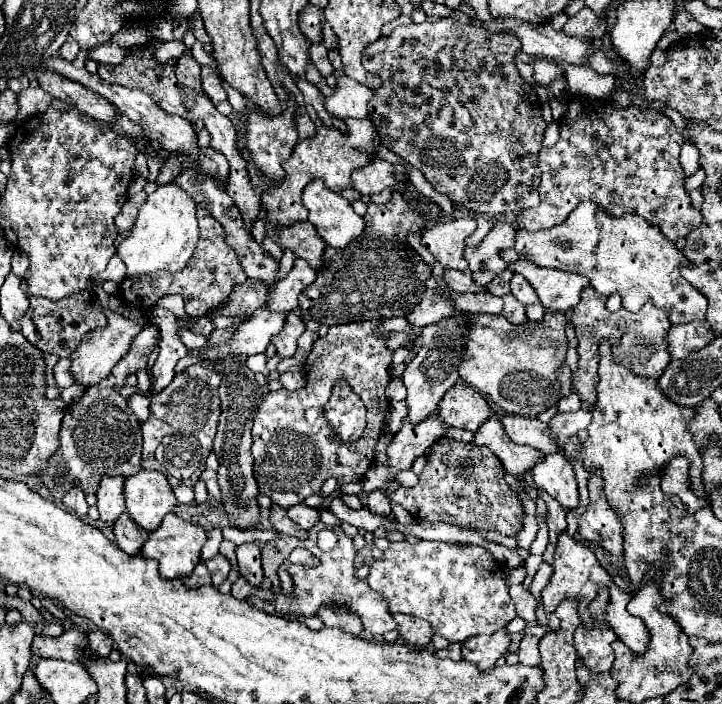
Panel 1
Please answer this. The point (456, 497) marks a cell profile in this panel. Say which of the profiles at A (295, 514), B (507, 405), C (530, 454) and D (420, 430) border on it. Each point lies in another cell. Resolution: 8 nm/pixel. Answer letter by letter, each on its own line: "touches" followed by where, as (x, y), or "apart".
A: apart
B: apart
C: touches (492, 452)
D: touches (435, 440)

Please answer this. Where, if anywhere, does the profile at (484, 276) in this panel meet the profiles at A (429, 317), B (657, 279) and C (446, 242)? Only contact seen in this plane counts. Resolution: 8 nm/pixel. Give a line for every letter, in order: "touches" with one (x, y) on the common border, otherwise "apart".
A: apart
B: touches (508, 248)
C: touches (465, 258)

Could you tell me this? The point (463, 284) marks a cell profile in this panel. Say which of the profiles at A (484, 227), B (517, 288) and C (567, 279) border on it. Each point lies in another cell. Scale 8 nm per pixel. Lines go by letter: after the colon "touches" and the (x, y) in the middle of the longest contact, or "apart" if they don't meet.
A: apart
B: apart
C: apart

